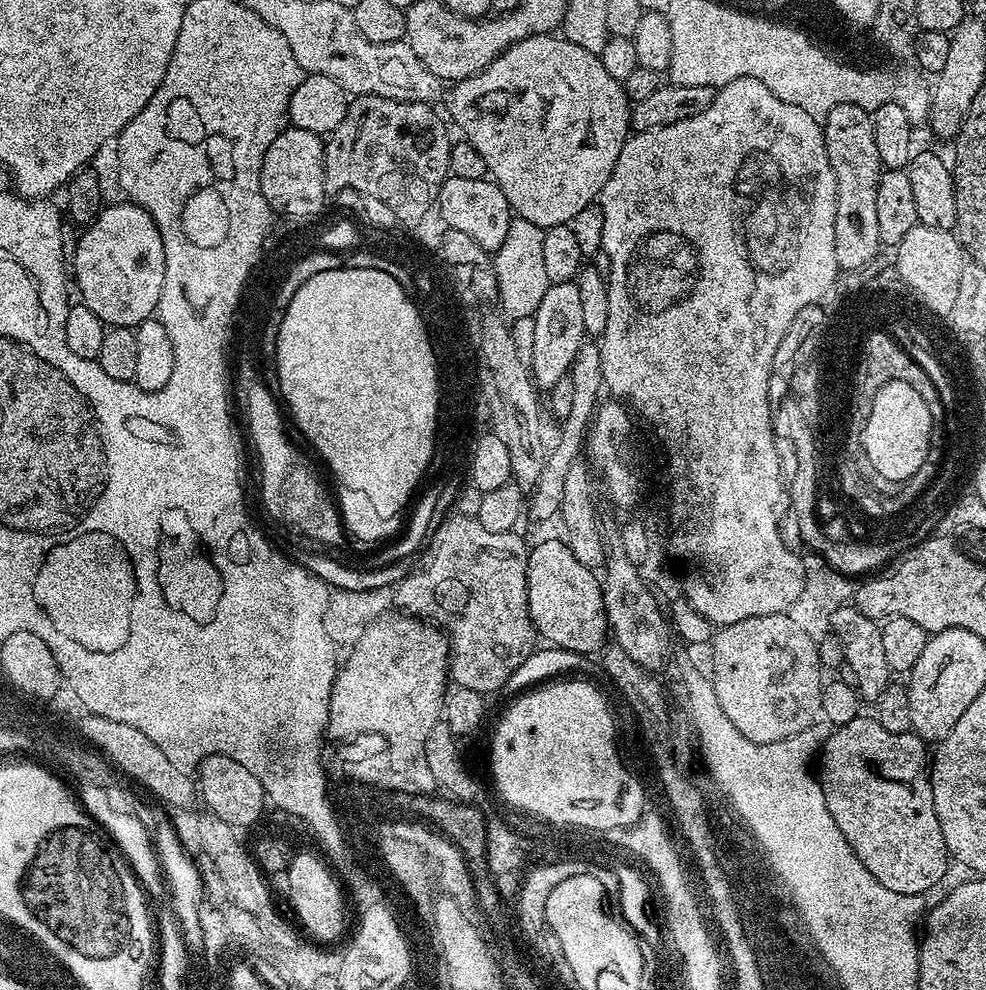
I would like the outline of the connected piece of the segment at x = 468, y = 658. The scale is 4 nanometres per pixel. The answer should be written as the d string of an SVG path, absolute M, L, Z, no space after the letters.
M448 514L443 517L444 520L435 525L431 529L430 535L427 537L426 543L423 545L422 551L419 553L418 559L415 561L414 567L408 575L403 576L395 585L396 604L401 613L417 617L425 622L431 622L437 628L443 630L448 637L448 646L450 649L450 680L457 688L465 688L466 690L474 690L483 694L489 692L500 692L505 682L510 678L510 674L514 674L514 670L518 670L518 666L522 666L522 662L526 662L526 658L537 647L538 642L530 642L530 630L536 630L532 622L520 620L520 626L510 628L510 614L494 614L494 558L492 558L492 532L486 530L486 526L482 526L482 522L478 522L475 516L461 516L459 514Z

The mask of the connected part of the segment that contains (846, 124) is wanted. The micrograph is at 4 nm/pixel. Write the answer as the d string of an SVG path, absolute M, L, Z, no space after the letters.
M839 104L823 117L822 127L826 154L834 170L836 187L840 190L836 253L845 267L855 267L863 264L876 247L875 190L880 181L882 165L878 158L878 145L874 142L872 117L862 110L862 106Z

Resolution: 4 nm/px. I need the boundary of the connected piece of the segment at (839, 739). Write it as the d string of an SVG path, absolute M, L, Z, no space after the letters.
M861 714L854 718L854 722L835 725L818 756L818 779L830 818L838 822L842 838L850 842L862 866L866 866L866 870L886 886L886 890L898 890L898 894L928 894L950 872L946 838L942 838L938 810L934 810L928 748L925 740L915 732L890 733L879 724L875 715Z

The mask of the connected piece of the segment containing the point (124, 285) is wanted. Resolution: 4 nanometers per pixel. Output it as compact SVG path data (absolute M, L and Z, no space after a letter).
M135 202L123 203L101 207L95 220L79 233L74 284L80 287L79 299L104 325L135 329L159 309L166 254L160 228L148 209Z

